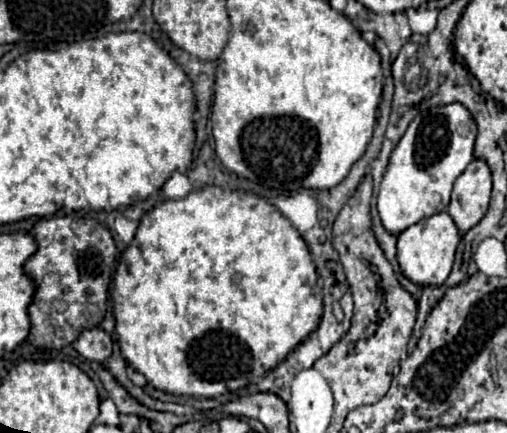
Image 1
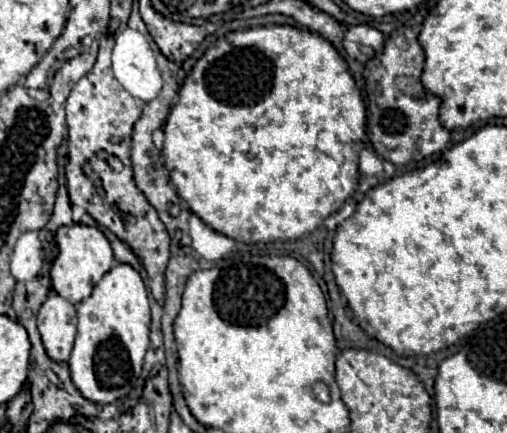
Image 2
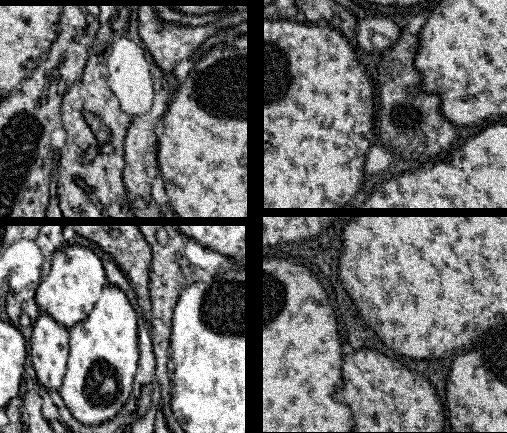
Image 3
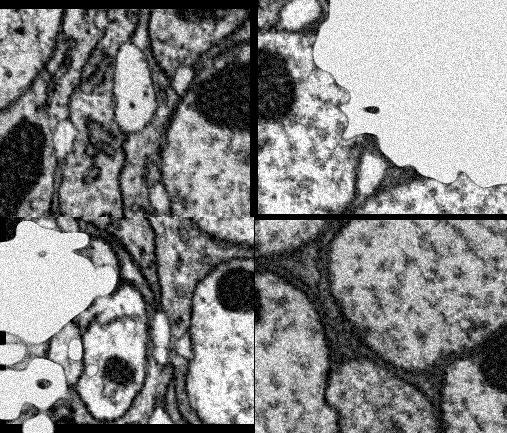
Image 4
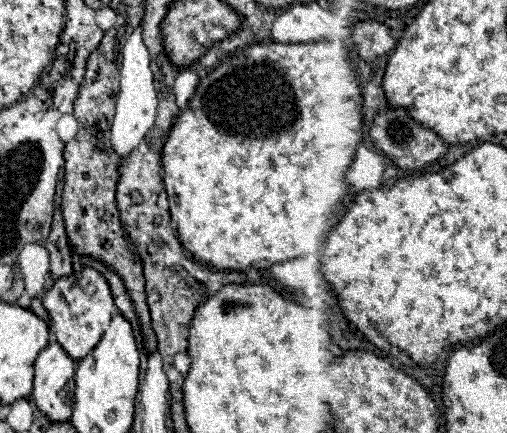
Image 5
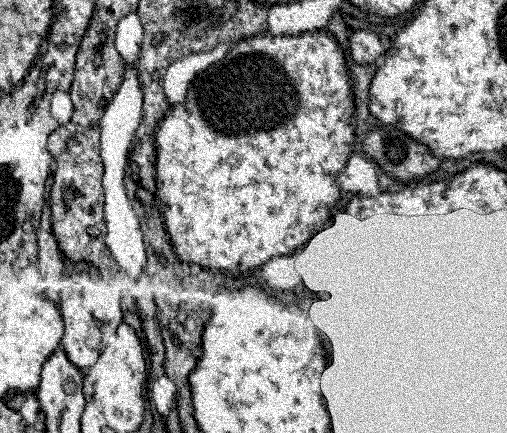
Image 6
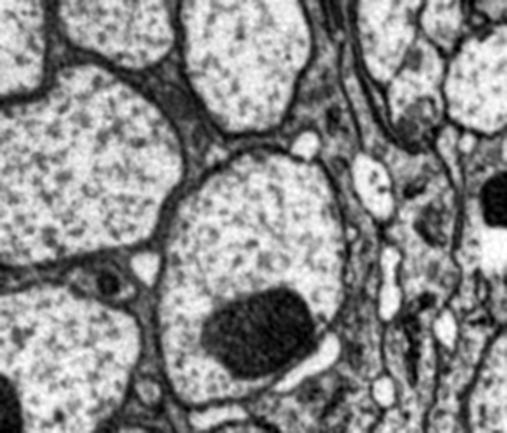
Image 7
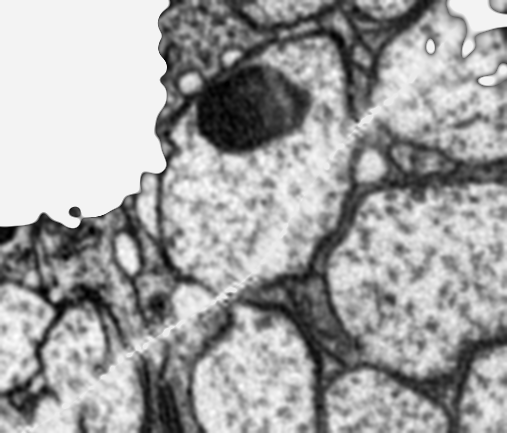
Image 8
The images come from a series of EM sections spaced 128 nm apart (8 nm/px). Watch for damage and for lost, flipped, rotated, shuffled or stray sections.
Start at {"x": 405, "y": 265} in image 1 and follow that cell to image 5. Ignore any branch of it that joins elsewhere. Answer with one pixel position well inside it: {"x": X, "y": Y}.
{"x": 81, "y": 307}

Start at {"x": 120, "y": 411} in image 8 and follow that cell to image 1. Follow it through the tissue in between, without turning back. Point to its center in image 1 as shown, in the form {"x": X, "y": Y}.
{"x": 418, "y": 181}

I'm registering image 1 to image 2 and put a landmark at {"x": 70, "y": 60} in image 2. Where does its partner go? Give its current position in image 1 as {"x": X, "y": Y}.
{"x": 372, "y": 427}

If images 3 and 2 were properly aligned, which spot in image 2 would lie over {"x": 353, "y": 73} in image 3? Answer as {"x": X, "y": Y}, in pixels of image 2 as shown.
{"x": 343, "y": 82}

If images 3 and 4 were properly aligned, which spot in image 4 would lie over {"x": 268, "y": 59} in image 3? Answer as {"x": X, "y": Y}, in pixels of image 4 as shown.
{"x": 262, "y": 65}

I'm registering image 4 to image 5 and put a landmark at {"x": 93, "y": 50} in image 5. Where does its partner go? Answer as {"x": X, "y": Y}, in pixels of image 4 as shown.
{"x": 89, "y": 50}

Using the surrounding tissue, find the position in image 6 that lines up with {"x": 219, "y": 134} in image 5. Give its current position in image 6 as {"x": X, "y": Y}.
{"x": 212, "y": 125}

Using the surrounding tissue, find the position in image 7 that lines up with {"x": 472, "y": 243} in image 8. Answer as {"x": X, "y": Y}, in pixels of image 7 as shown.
{"x": 39, "y": 199}

